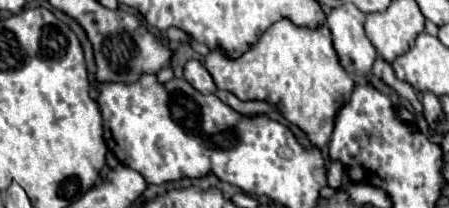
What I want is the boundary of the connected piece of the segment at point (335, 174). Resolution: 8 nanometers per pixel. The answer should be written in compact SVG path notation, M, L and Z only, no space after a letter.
M324 148L323 151L323 157L325 159L325 168L326 168L326 176L328 176L328 186L330 188L334 188L334 190L338 190L340 186L342 186L342 164L338 164L338 162L332 162L328 154L326 153Z

